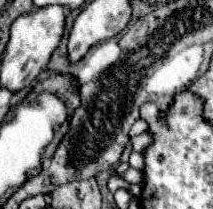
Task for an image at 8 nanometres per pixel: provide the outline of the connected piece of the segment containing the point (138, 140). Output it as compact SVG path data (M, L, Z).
M145 130L145 132L137 134L131 142L133 142L133 150L135 152L147 152L147 148L155 142L155 138L153 138L153 134L149 130Z

